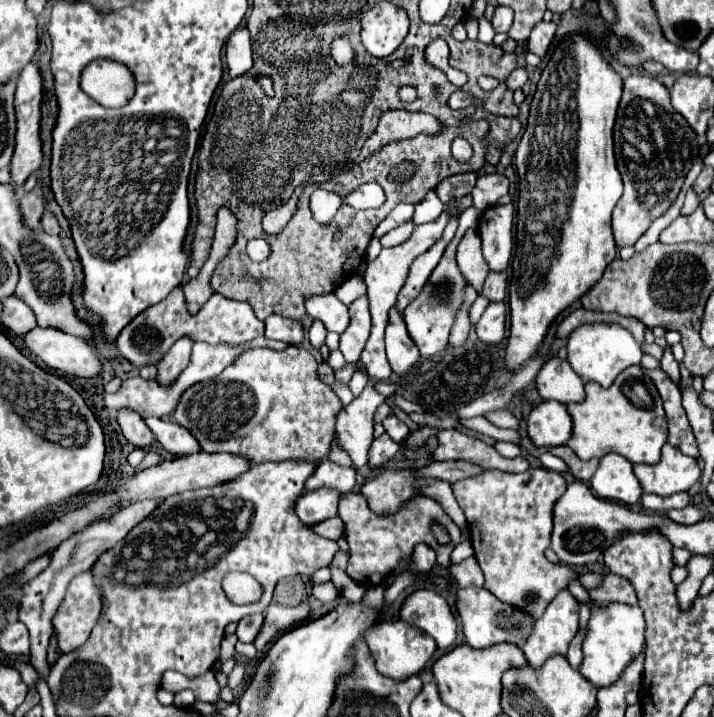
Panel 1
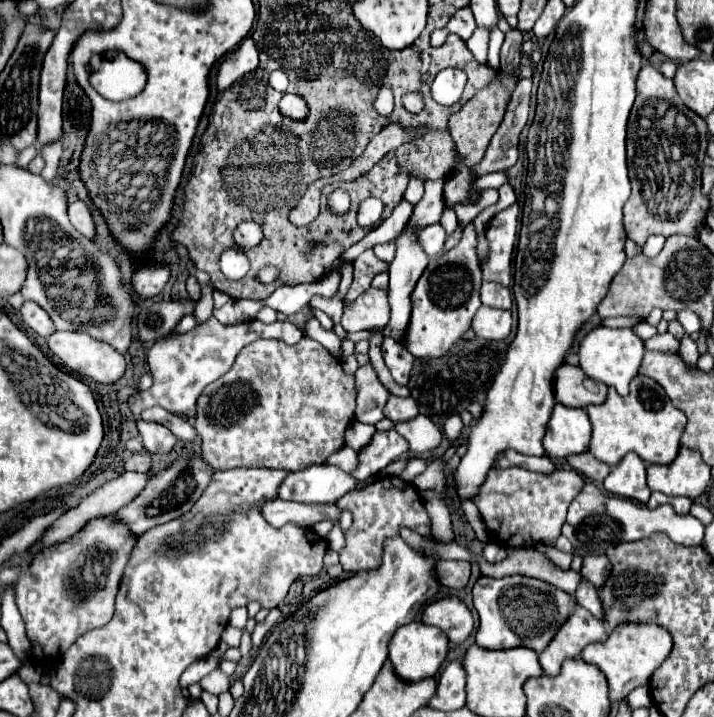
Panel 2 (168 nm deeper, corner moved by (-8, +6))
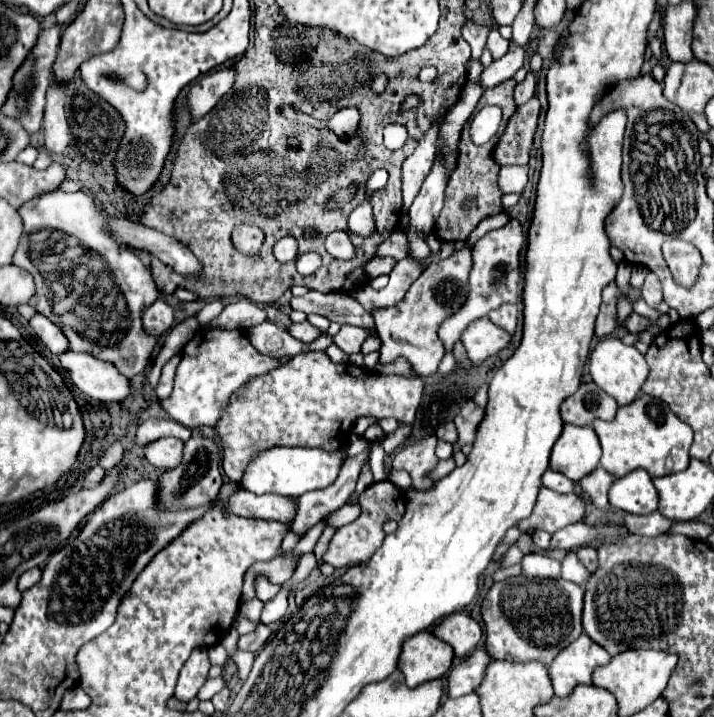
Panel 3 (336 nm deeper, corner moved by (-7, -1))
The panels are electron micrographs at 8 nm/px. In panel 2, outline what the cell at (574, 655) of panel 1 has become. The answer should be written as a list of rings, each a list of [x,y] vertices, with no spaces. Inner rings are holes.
[[[582,582],[582,586],[576,590],[574,594],[574,600],[586,608],[592,616],[596,616],[598,620],[604,622],[604,608],[602,608],[602,600],[598,600],[598,594],[594,592],[594,586],[590,582]]]

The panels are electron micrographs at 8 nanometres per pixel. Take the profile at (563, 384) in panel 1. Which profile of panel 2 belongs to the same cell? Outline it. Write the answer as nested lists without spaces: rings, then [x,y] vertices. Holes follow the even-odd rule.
[[[562,364],[554,372],[554,392],[556,402],[572,408],[584,408],[588,404],[602,404],[608,386],[598,380],[590,380],[580,366]]]

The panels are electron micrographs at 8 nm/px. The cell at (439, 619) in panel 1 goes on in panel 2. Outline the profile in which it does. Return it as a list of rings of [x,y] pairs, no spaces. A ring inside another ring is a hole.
[[[456,596],[428,602],[422,610],[422,622],[440,628],[452,644],[464,642],[474,630],[474,618],[468,606]]]

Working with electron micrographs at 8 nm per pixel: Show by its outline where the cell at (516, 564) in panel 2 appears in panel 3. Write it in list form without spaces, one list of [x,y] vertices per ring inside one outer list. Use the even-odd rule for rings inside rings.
[[[529,553],[521,561],[523,565],[523,575],[525,577],[541,577],[541,579],[553,579],[559,577],[561,565],[555,559],[549,559],[539,553]]]

